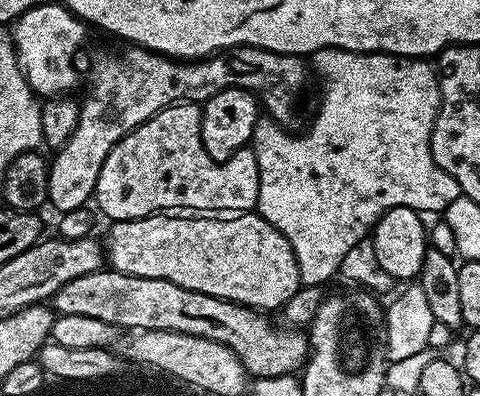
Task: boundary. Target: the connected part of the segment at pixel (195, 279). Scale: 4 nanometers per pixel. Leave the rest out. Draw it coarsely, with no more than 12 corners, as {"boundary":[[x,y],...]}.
{"boundary":[[256,211],[117,221],[106,261],[283,310],[298,259]]}

